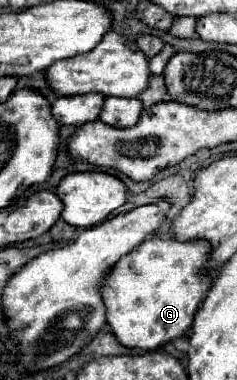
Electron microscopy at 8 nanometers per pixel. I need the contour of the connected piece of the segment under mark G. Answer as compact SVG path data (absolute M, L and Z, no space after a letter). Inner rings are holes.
M149 238L147 242L139 244L131 254L125 254L101 282L101 296L105 304L107 324L115 334L117 342L127 348L155 350L165 342L181 338L193 324L197 304L211 288L211 278L205 276L205 264L209 252L211 246L205 240L177 242L175 238Z

